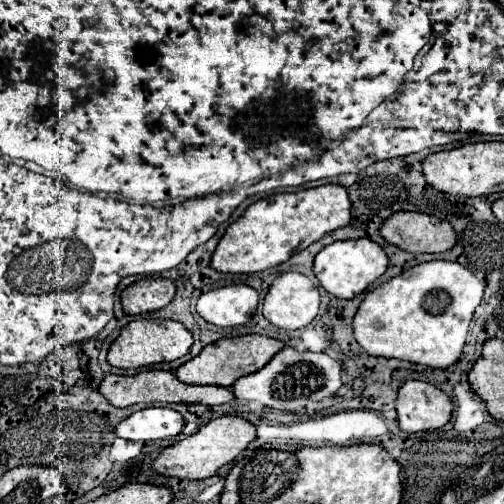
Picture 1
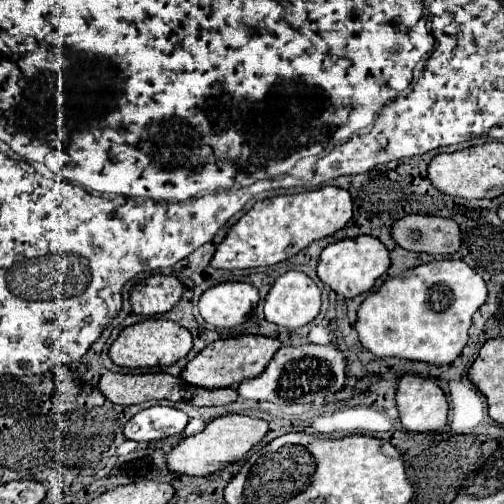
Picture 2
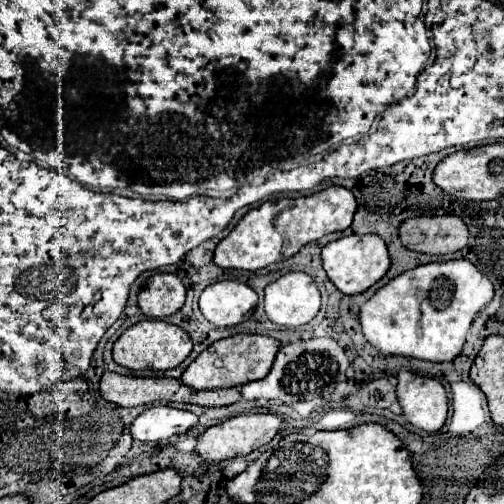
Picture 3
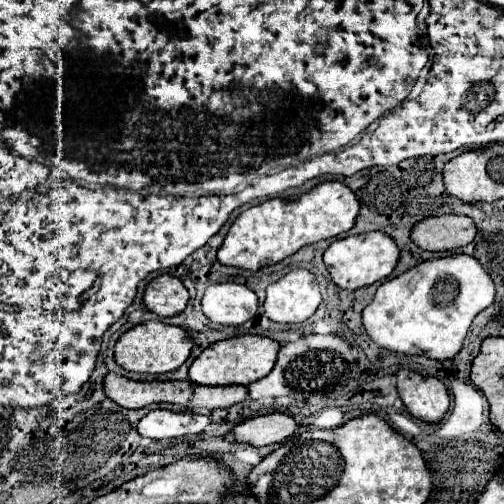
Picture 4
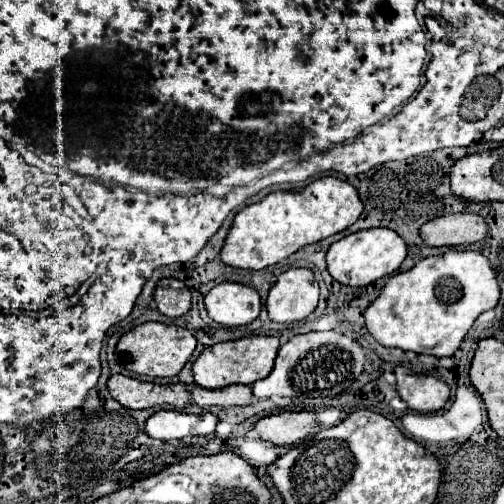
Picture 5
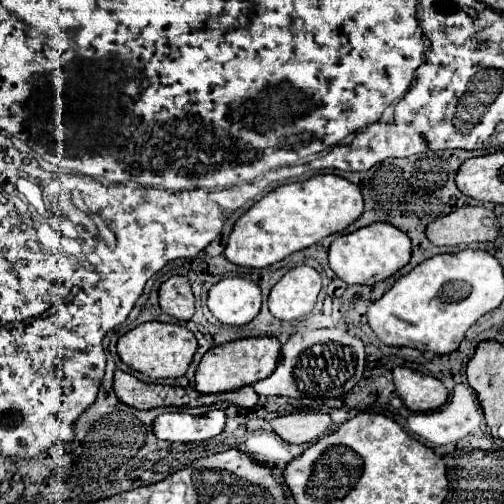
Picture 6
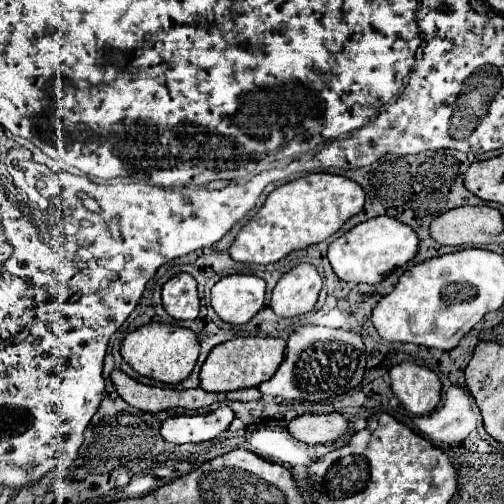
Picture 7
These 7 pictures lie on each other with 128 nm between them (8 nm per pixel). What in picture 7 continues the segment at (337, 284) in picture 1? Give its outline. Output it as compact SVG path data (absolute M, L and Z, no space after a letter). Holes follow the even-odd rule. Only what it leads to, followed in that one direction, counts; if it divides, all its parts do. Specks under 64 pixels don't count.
M376 216L366 222L360 222L344 236L334 240L328 248L328 260L338 278L352 284L378 284L382 282L394 268L408 264L418 252L418 236L408 226L392 216Z

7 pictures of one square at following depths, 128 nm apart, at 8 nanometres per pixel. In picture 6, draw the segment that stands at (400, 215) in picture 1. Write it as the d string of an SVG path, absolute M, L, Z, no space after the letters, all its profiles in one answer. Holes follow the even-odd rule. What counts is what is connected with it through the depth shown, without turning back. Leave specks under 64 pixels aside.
M464 206L440 216L426 228L426 238L434 246L458 246L470 242L492 242L500 236L496 214L482 206Z

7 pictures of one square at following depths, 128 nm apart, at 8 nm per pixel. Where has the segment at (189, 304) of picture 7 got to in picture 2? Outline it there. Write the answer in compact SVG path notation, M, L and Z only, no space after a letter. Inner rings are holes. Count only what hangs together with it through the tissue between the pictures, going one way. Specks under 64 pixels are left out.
M152 274L144 280L144 284L140 286L140 282L132 288L130 292L130 304L132 304L132 310L136 314L142 314L142 316L156 316L156 314L164 314L164 312L170 312L180 300L182 300L182 284L176 276L166 276L166 274Z

